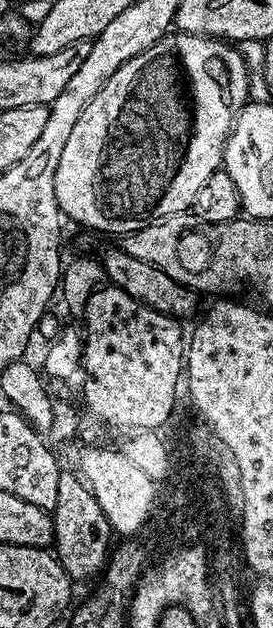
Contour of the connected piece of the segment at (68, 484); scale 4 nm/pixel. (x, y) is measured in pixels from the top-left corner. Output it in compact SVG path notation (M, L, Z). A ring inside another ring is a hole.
M59 473L59 496L51 515L55 557L60 560L61 567L69 574L70 579L93 577L96 579L104 571L111 553L111 545L109 546L111 529L107 516L99 506L99 500L76 473Z

